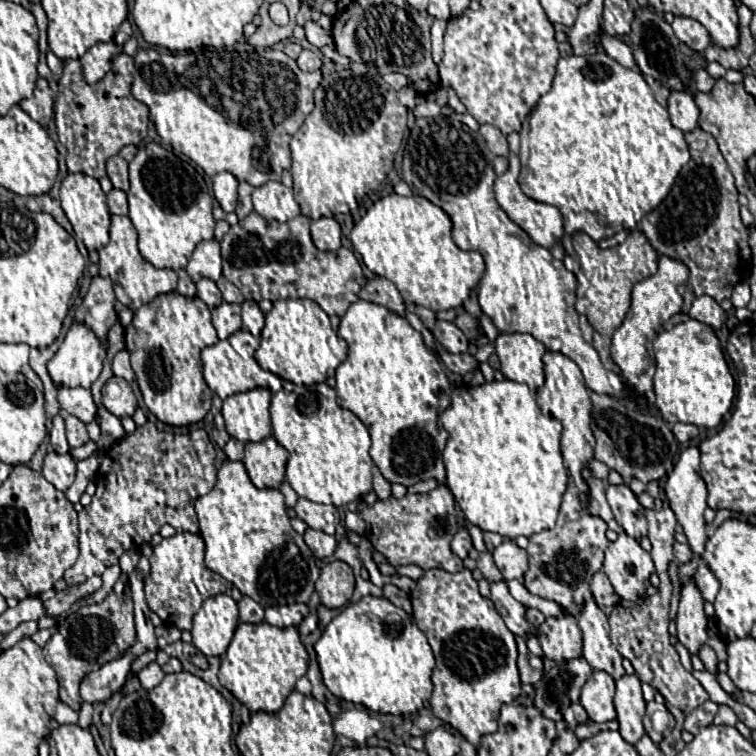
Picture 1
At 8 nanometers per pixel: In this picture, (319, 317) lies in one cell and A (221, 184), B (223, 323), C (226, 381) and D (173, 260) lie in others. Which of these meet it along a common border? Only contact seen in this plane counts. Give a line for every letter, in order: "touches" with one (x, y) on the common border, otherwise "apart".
A: apart
B: apart
C: touches (260, 365)
D: apart

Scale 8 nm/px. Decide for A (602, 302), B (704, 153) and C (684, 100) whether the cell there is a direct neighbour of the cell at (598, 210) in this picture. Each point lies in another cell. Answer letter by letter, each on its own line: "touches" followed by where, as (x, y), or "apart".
A: touches (586, 234)
B: touches (674, 181)
C: touches (672, 123)

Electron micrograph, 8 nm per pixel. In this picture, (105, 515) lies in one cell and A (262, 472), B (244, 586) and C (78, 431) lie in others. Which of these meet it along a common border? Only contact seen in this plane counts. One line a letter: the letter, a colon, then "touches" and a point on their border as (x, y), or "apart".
A: apart
B: touches (202, 496)
C: apart

